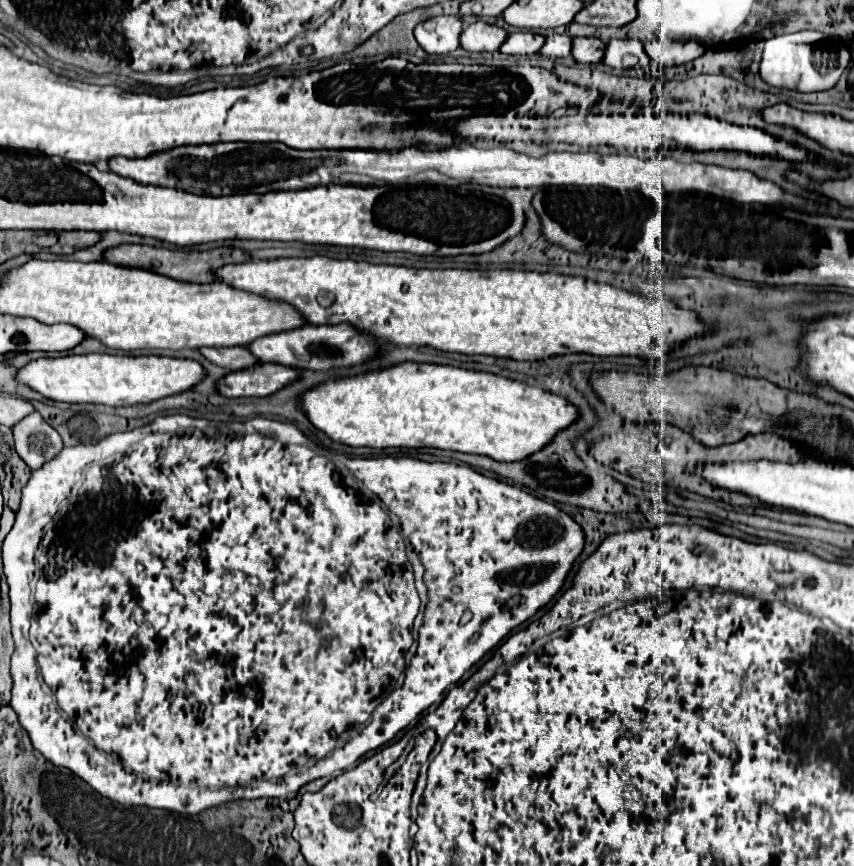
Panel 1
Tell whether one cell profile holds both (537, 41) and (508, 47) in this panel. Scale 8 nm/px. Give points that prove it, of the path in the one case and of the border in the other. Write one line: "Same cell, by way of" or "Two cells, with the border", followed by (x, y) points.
Same cell, by way of (513, 47)

